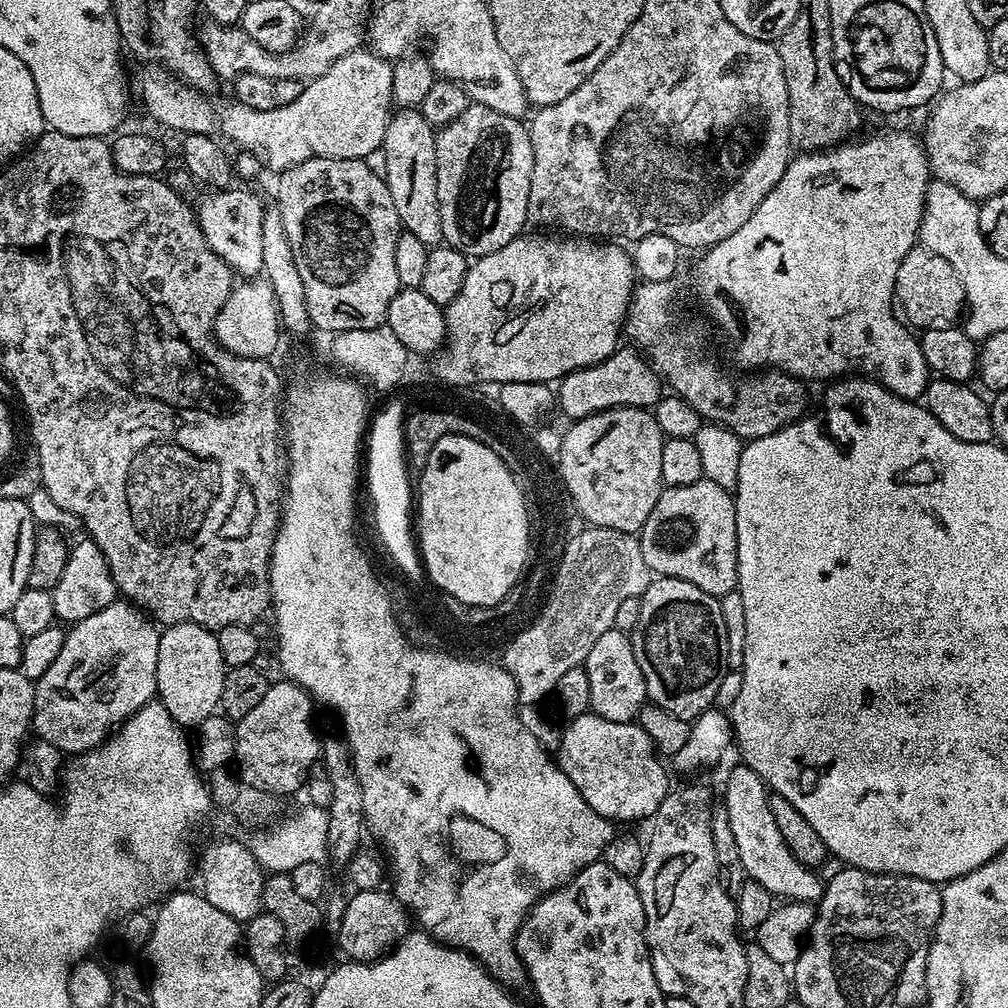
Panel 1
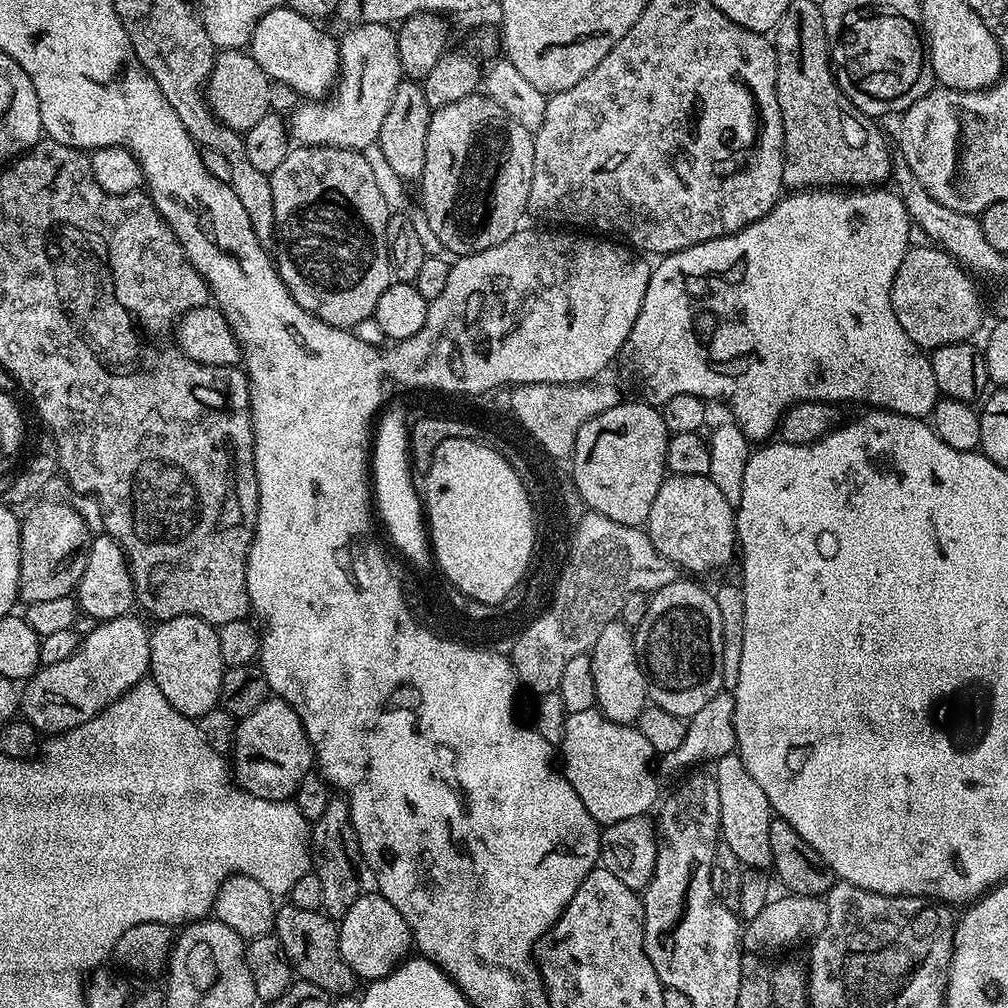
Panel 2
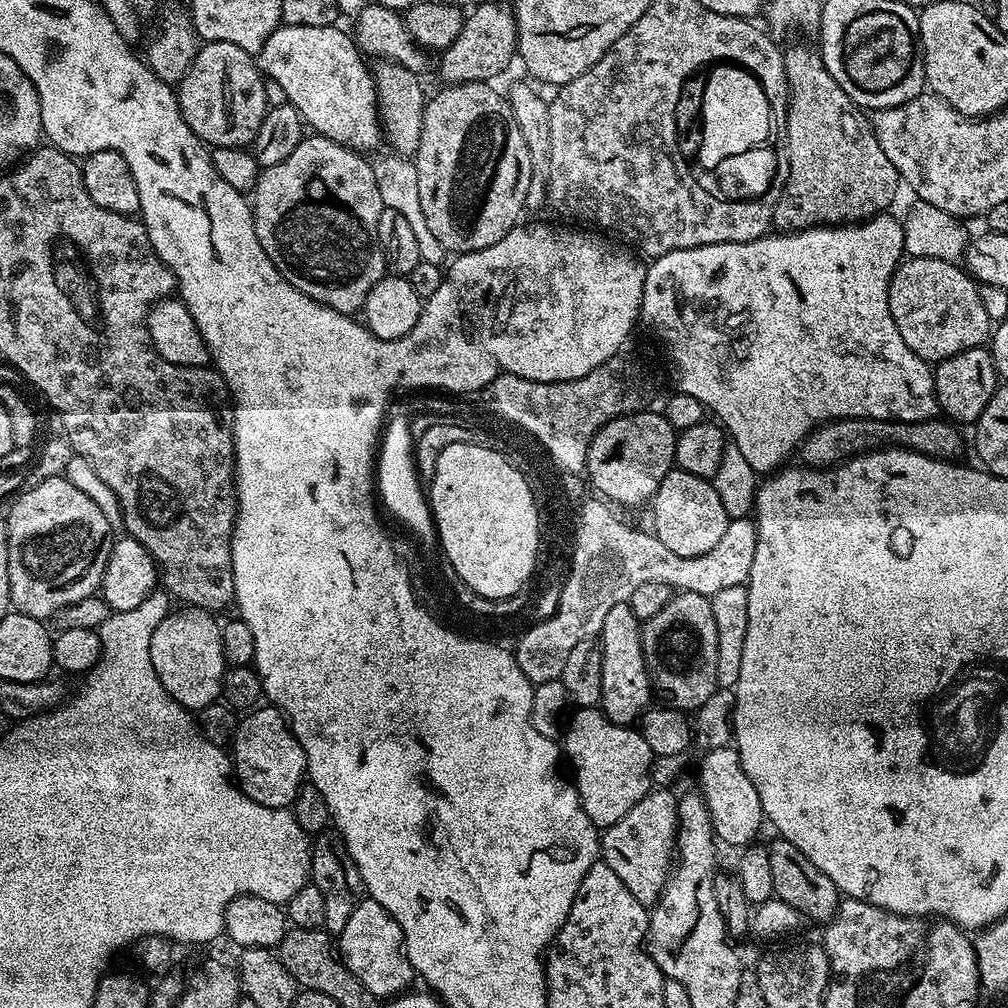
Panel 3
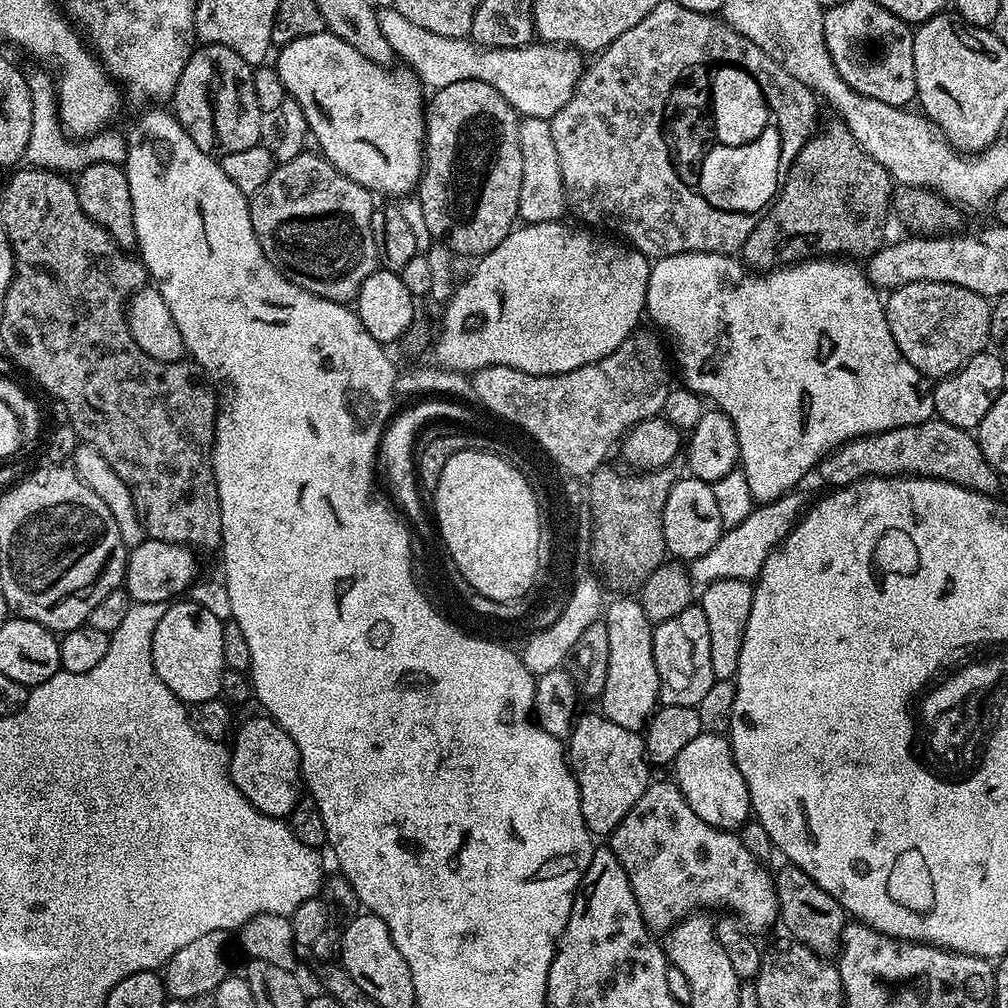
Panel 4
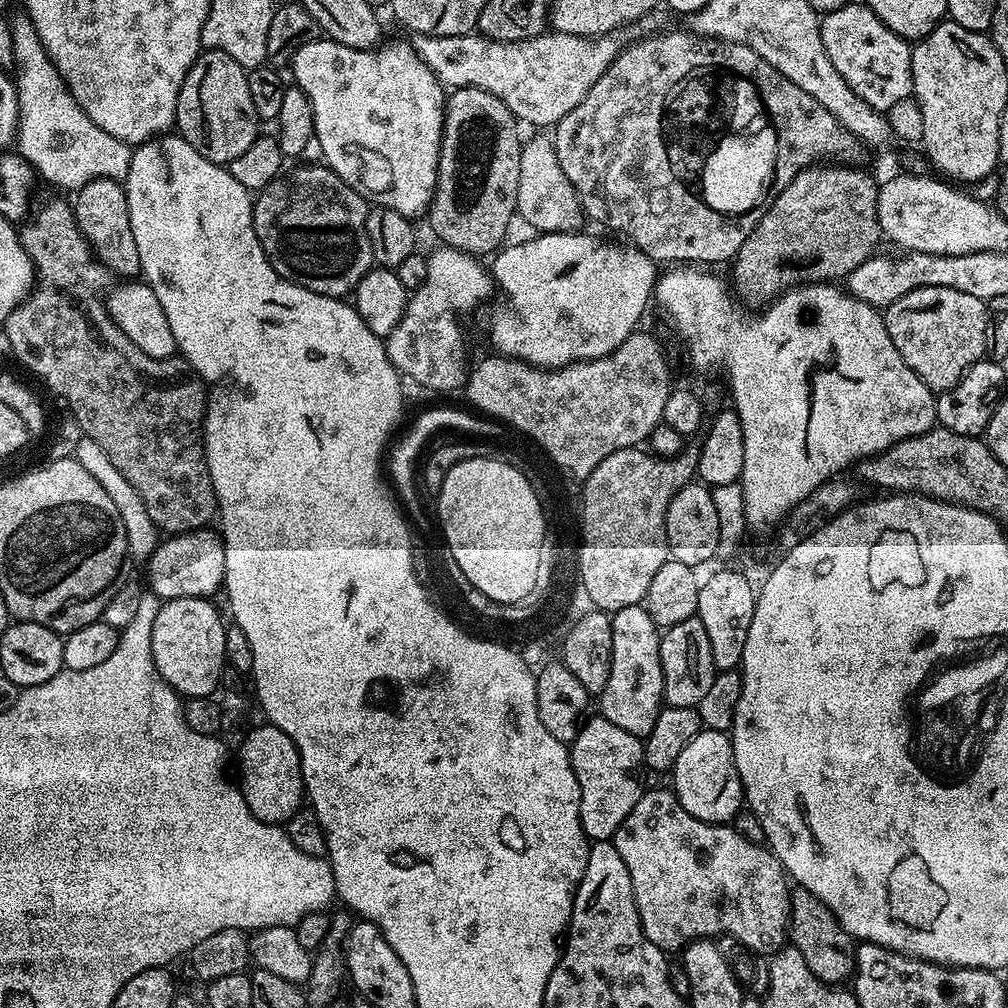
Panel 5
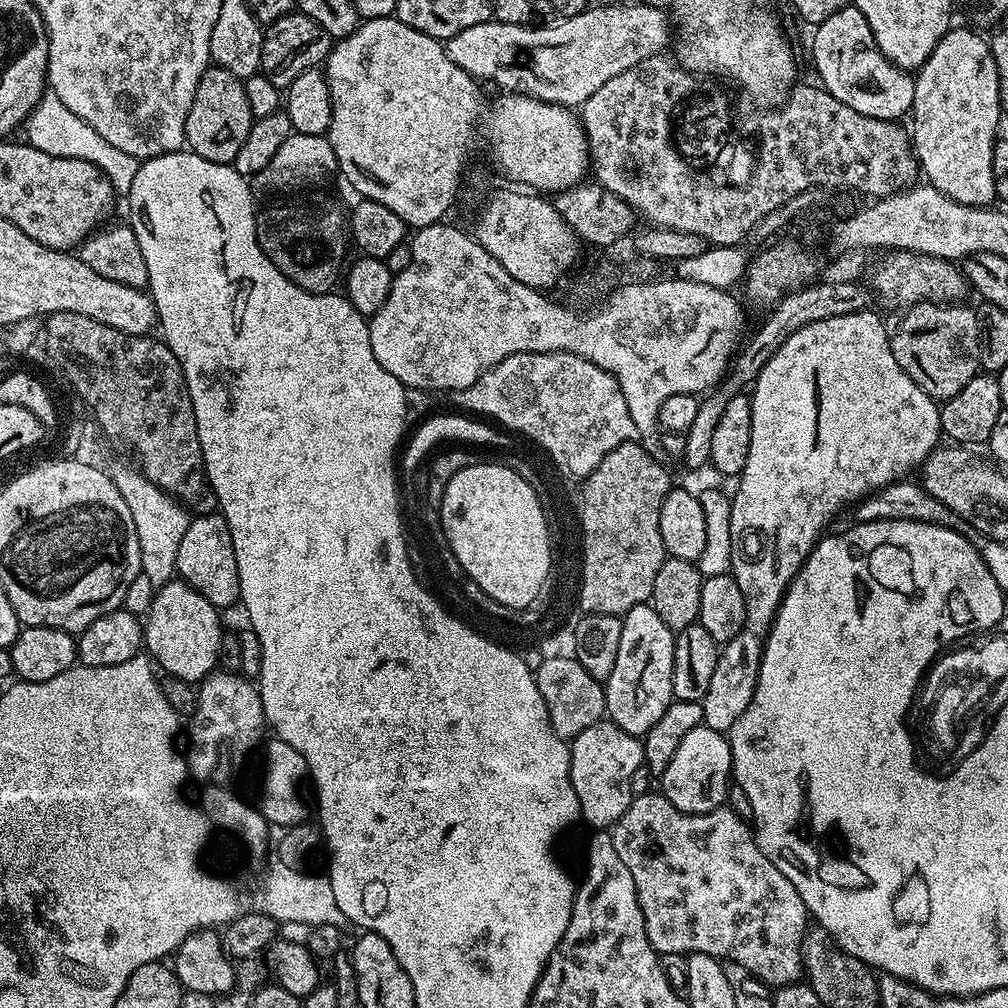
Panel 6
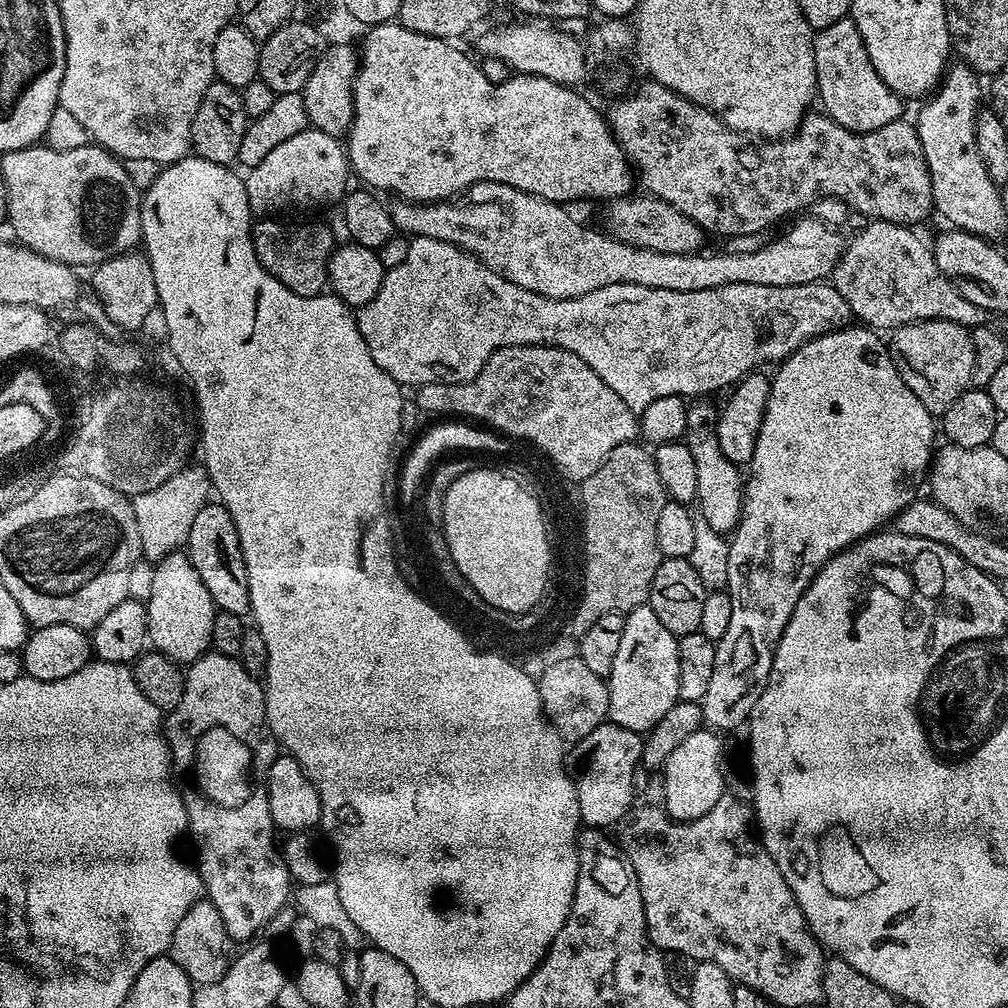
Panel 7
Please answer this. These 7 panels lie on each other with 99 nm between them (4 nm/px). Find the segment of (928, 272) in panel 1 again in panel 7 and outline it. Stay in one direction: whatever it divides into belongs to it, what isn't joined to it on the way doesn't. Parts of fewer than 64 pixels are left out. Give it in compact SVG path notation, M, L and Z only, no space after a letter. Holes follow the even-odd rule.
M919 320L913 324L901 324L891 333L890 351L892 361L906 386L914 390L914 395L926 410L933 414L942 414L958 402L962 393L972 387L972 375L974 374L974 342L969 329L958 326L958 322L946 322L945 320Z

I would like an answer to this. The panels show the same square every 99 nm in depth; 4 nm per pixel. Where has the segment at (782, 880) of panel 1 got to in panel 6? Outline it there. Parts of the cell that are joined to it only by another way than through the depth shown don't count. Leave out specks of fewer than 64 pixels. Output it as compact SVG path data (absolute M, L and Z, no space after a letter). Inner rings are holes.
M706 727L695 728L682 738L682 743L678 745L678 751L674 758L670 758L670 766L666 766L662 777L662 794L678 810L683 812L713 812L715 808L721 807L728 796L728 784L733 783L732 778L732 746L728 742L725 733L715 732Z

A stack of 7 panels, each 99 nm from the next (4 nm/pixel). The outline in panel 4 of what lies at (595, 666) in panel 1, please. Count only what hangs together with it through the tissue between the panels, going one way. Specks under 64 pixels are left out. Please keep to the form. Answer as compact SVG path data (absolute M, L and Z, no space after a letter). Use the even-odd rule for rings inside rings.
M639 599L616 600L607 605L602 623L610 634L610 670L606 670L606 686L598 697L599 711L610 722L626 726L626 730L640 732L651 720L658 707L660 683L658 670L654 666L654 646L652 645L653 623L646 618Z

